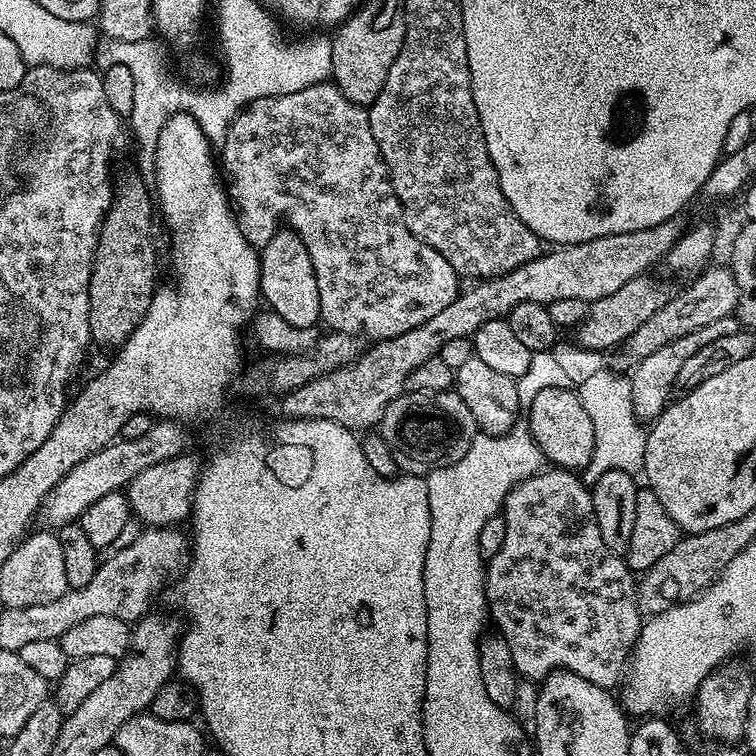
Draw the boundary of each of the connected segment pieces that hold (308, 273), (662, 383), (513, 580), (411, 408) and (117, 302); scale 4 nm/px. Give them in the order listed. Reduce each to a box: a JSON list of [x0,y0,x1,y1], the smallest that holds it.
[[258,226,320,328],[630,315,742,422],[484,466,642,690],[378,390,478,477],[88,172,158,350]]

